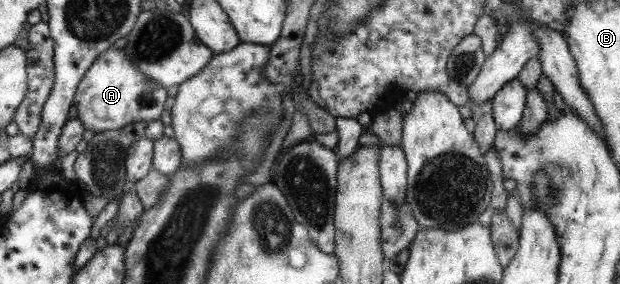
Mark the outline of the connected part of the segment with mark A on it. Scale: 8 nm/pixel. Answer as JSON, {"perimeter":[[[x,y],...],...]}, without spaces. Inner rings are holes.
{"perimeter":[[[123,49],[104,52],[83,76],[75,96],[77,118],[85,129],[95,133],[121,129],[139,121],[158,121],[166,112],[167,89],[145,77]]]}

